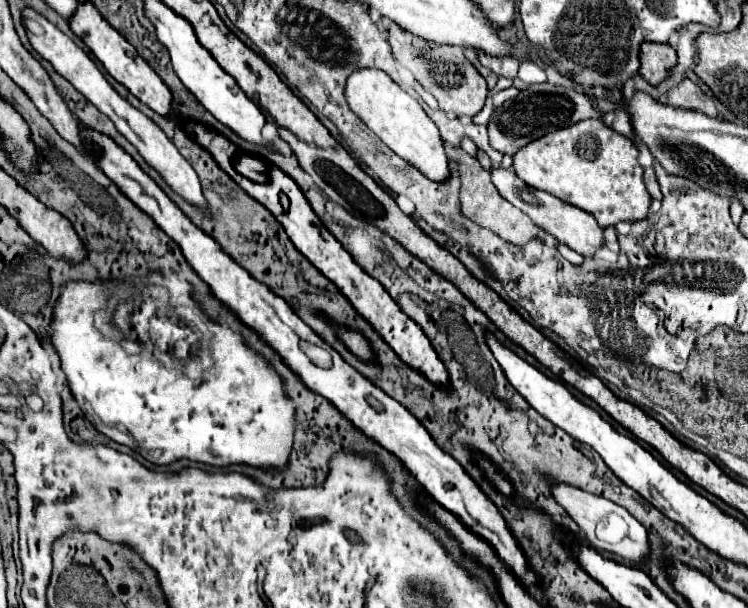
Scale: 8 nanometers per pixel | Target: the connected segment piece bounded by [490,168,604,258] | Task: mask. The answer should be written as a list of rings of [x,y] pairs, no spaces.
[[[492,168],[490,176],[492,176],[492,184],[498,188],[502,198],[506,198],[510,204],[514,204],[524,214],[528,214],[536,226],[540,226],[544,232],[552,234],[560,244],[566,244],[568,248],[576,250],[584,258],[592,258],[596,254],[596,250],[602,248],[602,244],[604,244],[602,232],[604,230],[596,224],[596,218],[592,214],[588,214],[588,212],[584,212],[572,204],[566,204],[560,198],[554,198],[552,194],[530,188],[528,184],[518,180],[518,176],[512,170]]]

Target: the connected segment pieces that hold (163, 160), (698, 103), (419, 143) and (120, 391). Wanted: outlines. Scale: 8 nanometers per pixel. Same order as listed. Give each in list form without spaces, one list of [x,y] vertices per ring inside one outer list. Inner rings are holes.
[[[26,6],[22,10],[22,24],[24,30],[28,34],[28,40],[32,44],[32,48],[44,58],[48,60],[54,70],[64,76],[80,94],[86,96],[88,102],[92,102],[100,112],[104,112],[118,128],[118,132],[138,148],[140,156],[156,170],[160,172],[160,176],[170,184],[170,188],[180,194],[182,198],[186,198],[188,202],[192,202],[194,206],[206,206],[206,200],[202,196],[202,188],[200,188],[200,180],[194,172],[194,168],[188,164],[188,160],[178,152],[178,148],[168,140],[168,136],[148,118],[144,116],[140,110],[136,110],[130,102],[126,102],[110,84],[108,80],[102,76],[102,72],[98,70],[98,66],[88,58],[88,54],[78,48],[64,32],[60,32],[54,24],[50,24],[42,14],[38,14],[36,10],[32,10],[30,6]]]
[[[686,78],[674,90],[670,90],[668,104],[674,106],[674,108],[686,108],[686,110],[702,112],[702,114],[706,114],[710,118],[720,118],[720,112],[716,110],[714,102],[690,78]]]
[[[356,70],[348,78],[346,98],[354,114],[402,160],[406,160],[410,166],[418,168],[428,180],[434,182],[446,182],[450,178],[450,166],[448,156],[444,152],[444,142],[440,138],[440,132],[436,124],[428,118],[428,114],[422,110],[422,106],[404,92],[386,72],[380,70]]]
[[[108,282],[64,284],[50,324],[50,342],[60,356],[70,392],[100,434],[134,450],[160,454],[154,456],[154,464],[160,466],[186,458],[218,468],[248,464],[270,474],[288,468],[296,402],[286,394],[282,376],[246,344],[240,332],[208,322],[214,332],[212,358],[216,362],[202,372],[202,380],[190,380],[178,366],[164,372],[140,372],[140,354],[128,356],[118,342],[104,338],[94,326],[92,314],[104,294],[108,294]]]

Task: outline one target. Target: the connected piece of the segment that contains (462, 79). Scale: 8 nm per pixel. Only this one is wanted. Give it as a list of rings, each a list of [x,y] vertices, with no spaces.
[[[396,24],[390,26],[388,36],[390,36],[388,42],[390,42],[390,48],[392,48],[392,56],[416,76],[416,80],[424,86],[424,90],[430,92],[438,100],[438,106],[442,110],[454,112],[456,116],[474,116],[482,110],[486,94],[488,94],[486,80],[466,60],[464,50],[460,46],[428,42],[420,36],[414,36],[414,34],[402,30]]]

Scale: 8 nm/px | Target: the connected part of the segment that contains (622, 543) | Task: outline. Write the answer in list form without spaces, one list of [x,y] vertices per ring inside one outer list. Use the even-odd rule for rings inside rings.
[[[554,484],[552,494],[564,506],[564,510],[570,514],[570,518],[580,526],[584,538],[592,546],[596,546],[598,550],[618,554],[618,556],[622,556],[630,562],[636,562],[636,564],[646,562],[646,558],[650,556],[648,530],[634,516],[630,516],[628,510],[624,510],[622,506],[618,506],[618,504],[614,504],[602,496],[588,494],[580,488],[572,488],[568,484]]]

